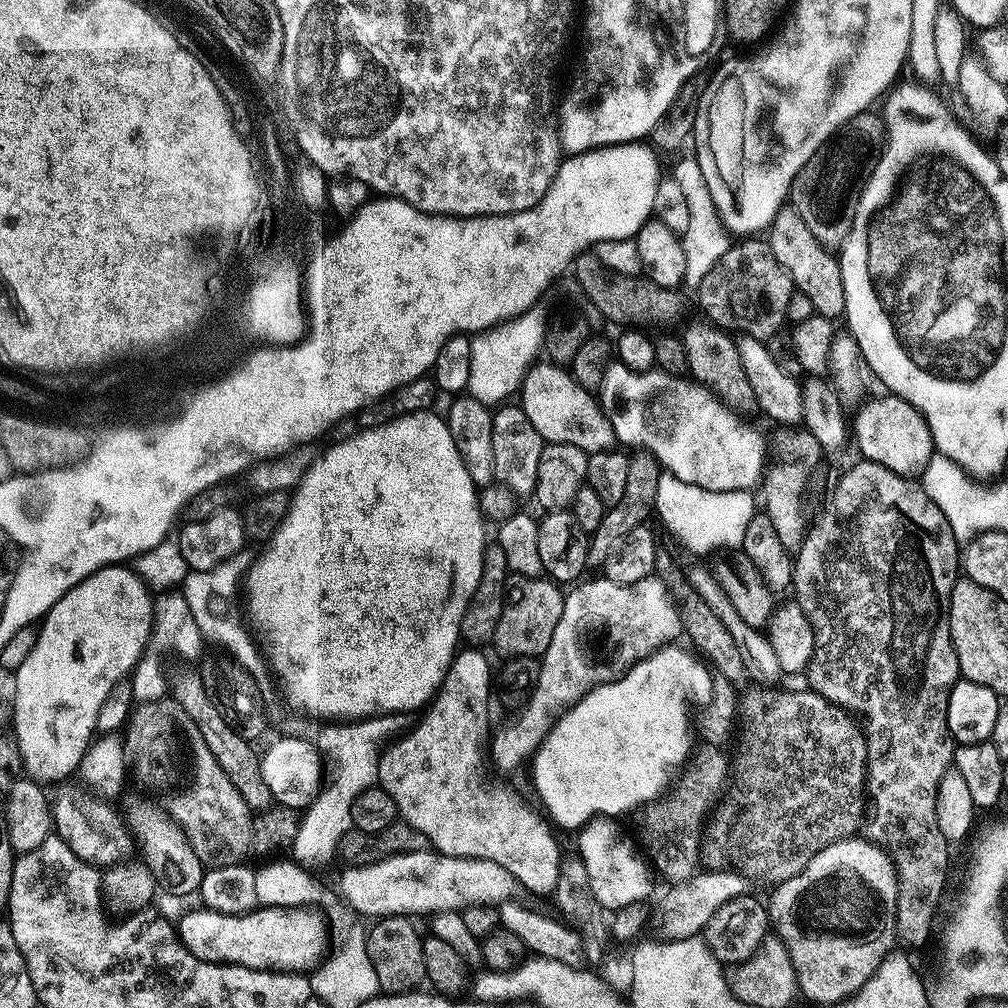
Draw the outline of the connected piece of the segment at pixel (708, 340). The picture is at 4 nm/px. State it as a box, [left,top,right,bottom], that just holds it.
[682,319,756,410]

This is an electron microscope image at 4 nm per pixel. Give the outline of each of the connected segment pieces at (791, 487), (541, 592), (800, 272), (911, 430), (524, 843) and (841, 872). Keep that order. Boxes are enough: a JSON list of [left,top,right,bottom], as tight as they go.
[[762,434,822,554],[491,574,565,658],[766,210,844,317],[850,395,934,477],[376,646,560,896],[770,838,897,1006]]

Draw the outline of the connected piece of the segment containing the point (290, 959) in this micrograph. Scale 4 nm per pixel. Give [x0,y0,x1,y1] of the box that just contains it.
[178,906,324,973]

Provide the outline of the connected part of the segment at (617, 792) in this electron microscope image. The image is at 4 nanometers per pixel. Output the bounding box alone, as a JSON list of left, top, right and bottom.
[530,642,714,830]

